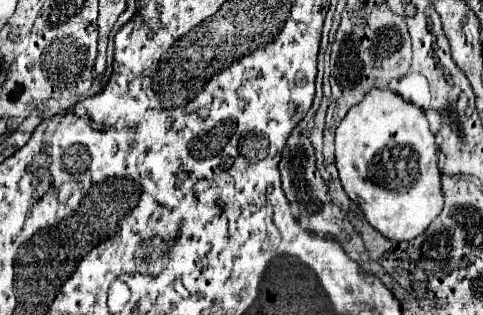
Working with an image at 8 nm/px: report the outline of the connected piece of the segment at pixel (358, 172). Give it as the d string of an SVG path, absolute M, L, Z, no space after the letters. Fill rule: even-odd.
M372 89L368 91L368 95L364 95L364 99L354 105L346 117L340 121L338 129L336 129L336 167L338 167L338 177L342 181L342 187L346 191L346 195L362 209L366 221L378 231L382 233L386 239L392 239L392 241L410 241L418 235L422 235L426 231L426 227L436 219L436 215L442 211L444 207L444 199L442 199L442 191L440 191L440 171L438 171L438 145L434 141L434 133L430 131L430 125L428 125L428 119L424 115L424 111L420 107L416 107L414 103L408 103L404 101L398 93L392 93L390 89Z

